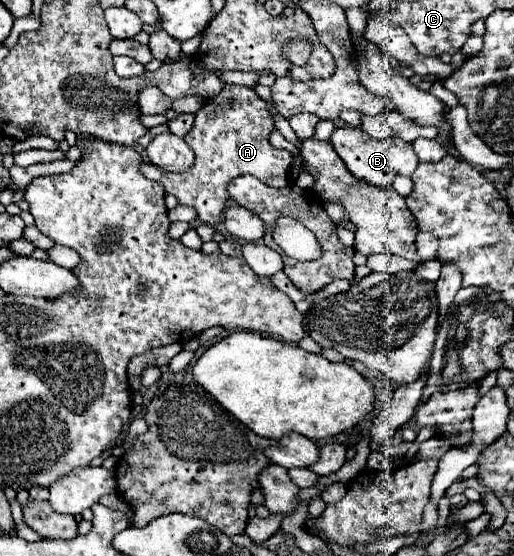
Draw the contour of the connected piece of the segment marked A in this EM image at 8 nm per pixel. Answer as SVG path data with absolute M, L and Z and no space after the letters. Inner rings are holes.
M233 85L225 87L217 97L209 99L197 113L195 125L185 135L185 143L195 151L195 165L185 173L167 173L151 163L143 163L141 171L151 181L165 187L165 193L175 195L181 205L189 205L197 211L197 219L207 225L217 225L230 199L227 185L237 175L249 173L269 187L287 187L289 169L293 165L293 155L285 149L275 149L269 143L269 135L275 129L273 117L267 103L251 87Z

